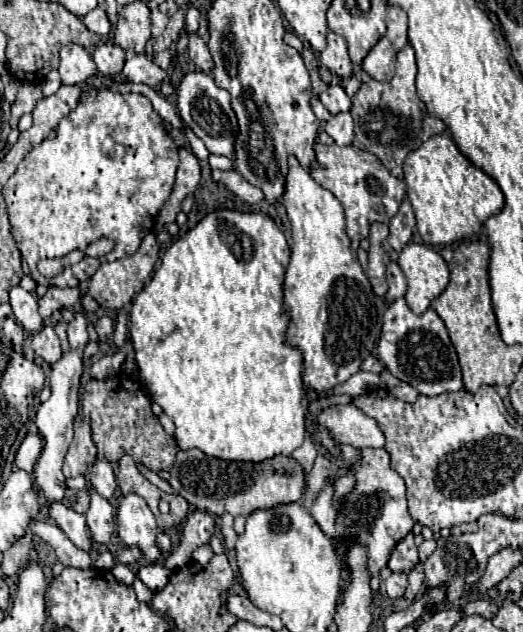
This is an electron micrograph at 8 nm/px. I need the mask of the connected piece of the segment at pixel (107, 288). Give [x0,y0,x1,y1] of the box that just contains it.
[88,233,160,309]

